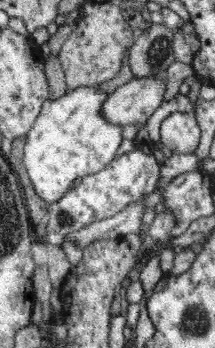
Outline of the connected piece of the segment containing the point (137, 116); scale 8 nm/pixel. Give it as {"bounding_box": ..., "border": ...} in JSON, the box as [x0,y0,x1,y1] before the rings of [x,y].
{"bounding_box":[101,74,167,127],"border":[[[149,74],[133,78],[117,87],[101,105],[101,114],[121,127],[131,123],[144,123],[159,109],[167,87],[167,77]]]}

